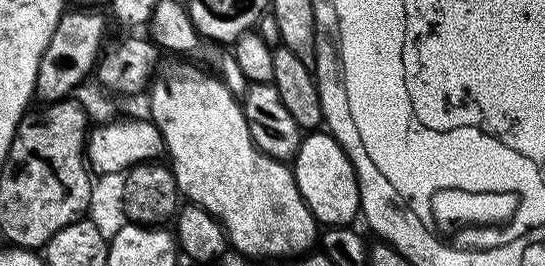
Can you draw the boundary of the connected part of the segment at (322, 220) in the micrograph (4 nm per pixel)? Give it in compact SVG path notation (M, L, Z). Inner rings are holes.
M272 83L251 84L244 93L244 116L257 147L272 159L281 161L291 160L291 155L297 150L294 162L296 184L317 224L325 228L351 224L352 218L360 215L360 186L354 165L342 145L324 129L305 134L300 143L302 128L296 124L294 117L290 117L286 105L282 105L282 97L278 97L278 89Z

